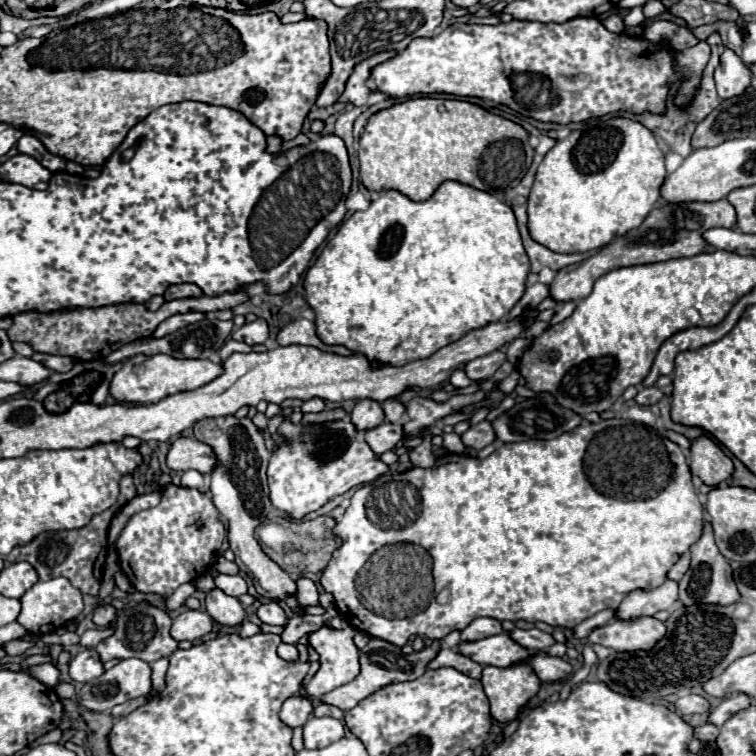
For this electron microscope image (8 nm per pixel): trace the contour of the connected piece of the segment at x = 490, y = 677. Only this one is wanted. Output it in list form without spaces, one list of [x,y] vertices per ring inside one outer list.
[[[515,664],[509,668],[485,666],[481,684],[491,704],[491,716],[501,724],[513,722],[541,686],[529,664]]]

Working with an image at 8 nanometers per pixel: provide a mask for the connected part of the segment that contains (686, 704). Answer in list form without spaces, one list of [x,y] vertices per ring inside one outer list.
[[[689,694],[689,696],[679,698],[675,702],[675,708],[681,716],[691,716],[691,714],[707,714],[711,710],[711,704],[703,696]]]

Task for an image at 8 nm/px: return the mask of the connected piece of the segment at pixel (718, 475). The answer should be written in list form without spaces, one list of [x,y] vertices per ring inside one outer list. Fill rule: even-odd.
[[[701,436],[693,440],[691,446],[691,472],[707,486],[717,488],[721,482],[727,482],[733,476],[735,466],[711,438]]]

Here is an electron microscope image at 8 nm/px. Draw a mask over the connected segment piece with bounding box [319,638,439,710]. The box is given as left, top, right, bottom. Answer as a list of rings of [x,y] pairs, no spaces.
[[[369,640],[369,644],[359,652],[359,662],[361,662],[361,672],[357,674],[357,678],[353,678],[351,682],[323,694],[319,700],[323,704],[331,704],[331,706],[337,706],[341,710],[351,710],[355,708],[363,698],[367,698],[369,694],[373,694],[375,690],[391,684],[391,682],[405,682],[405,680],[415,680],[417,676],[421,676],[425,670],[427,670],[427,664],[429,660],[435,658],[439,650],[439,642],[433,642],[429,648],[417,652],[417,654],[407,654],[405,650],[385,642],[385,640]]]

